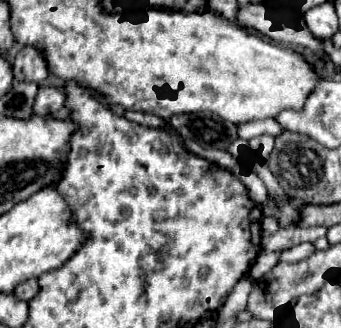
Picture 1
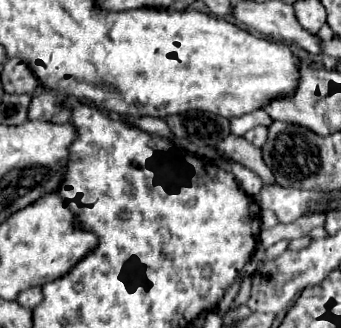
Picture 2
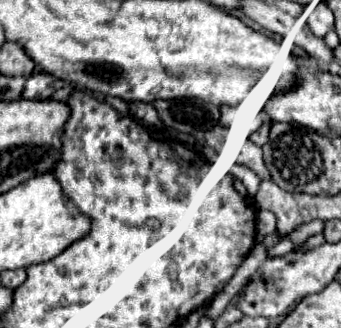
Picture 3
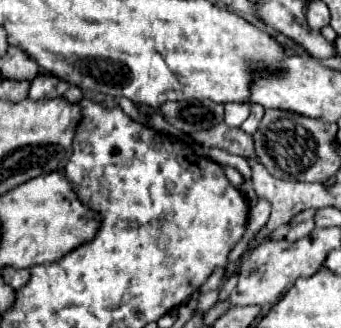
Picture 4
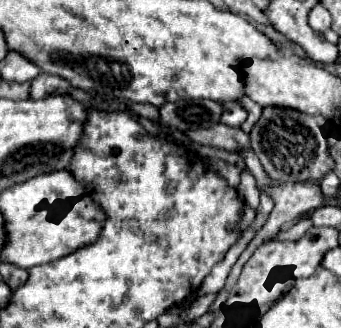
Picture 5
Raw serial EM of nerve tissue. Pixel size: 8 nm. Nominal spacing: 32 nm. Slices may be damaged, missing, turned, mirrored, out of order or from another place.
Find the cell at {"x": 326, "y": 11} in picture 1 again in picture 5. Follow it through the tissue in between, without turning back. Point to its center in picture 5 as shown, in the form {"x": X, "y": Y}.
{"x": 319, "y": 19}

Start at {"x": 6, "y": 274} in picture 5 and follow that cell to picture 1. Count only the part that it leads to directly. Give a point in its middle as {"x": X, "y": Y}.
{"x": 26, "y": 291}

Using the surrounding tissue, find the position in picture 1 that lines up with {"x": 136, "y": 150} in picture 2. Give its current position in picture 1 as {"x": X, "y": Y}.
{"x": 141, "y": 148}

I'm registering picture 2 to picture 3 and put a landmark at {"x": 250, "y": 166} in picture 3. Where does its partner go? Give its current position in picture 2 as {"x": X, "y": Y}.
{"x": 248, "y": 166}

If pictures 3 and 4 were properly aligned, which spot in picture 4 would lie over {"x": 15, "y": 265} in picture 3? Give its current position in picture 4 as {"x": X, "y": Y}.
{"x": 20, "y": 265}

